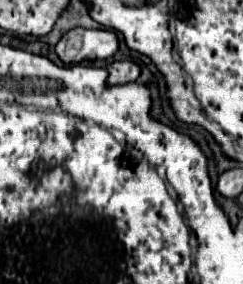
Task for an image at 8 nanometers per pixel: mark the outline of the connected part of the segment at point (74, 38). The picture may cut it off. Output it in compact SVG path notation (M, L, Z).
M74 27L62 35L56 43L56 55L62 63L82 63L82 61L104 61L118 51L118 39L106 29L84 29Z

